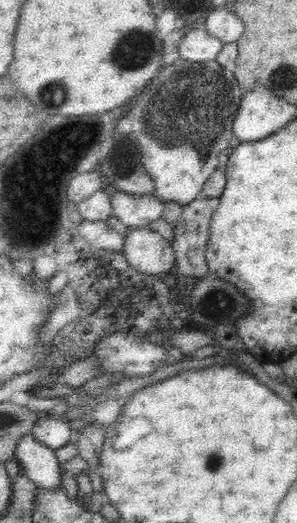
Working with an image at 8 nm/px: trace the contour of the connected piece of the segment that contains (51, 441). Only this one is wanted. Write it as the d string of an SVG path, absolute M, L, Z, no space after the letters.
M43 411L34 422L31 432L36 440L55 451L72 438L70 424L66 418L58 416L58 411L56 414Z

